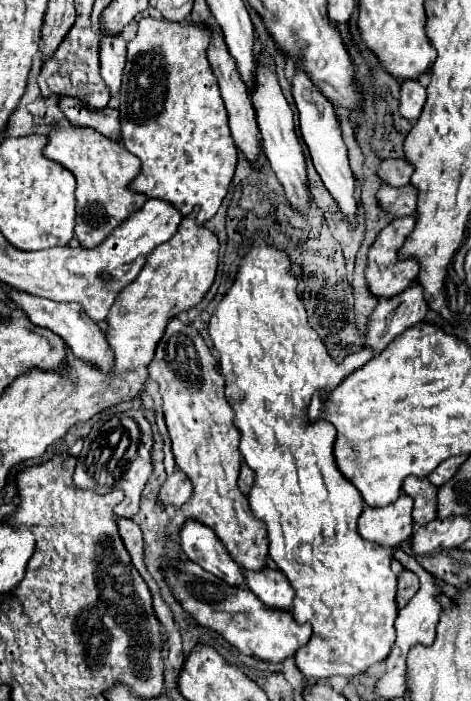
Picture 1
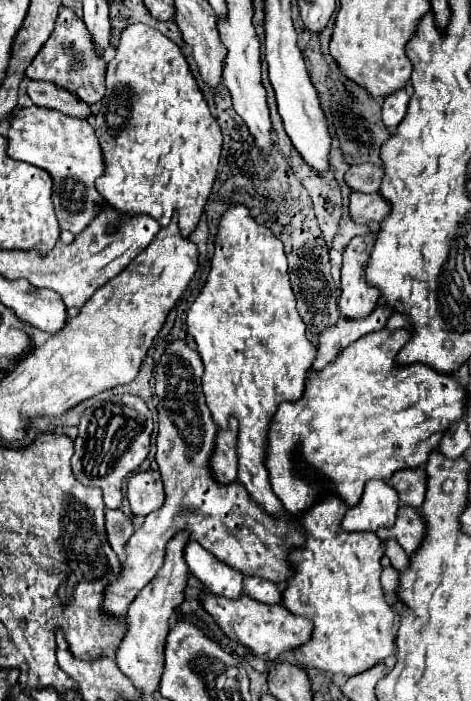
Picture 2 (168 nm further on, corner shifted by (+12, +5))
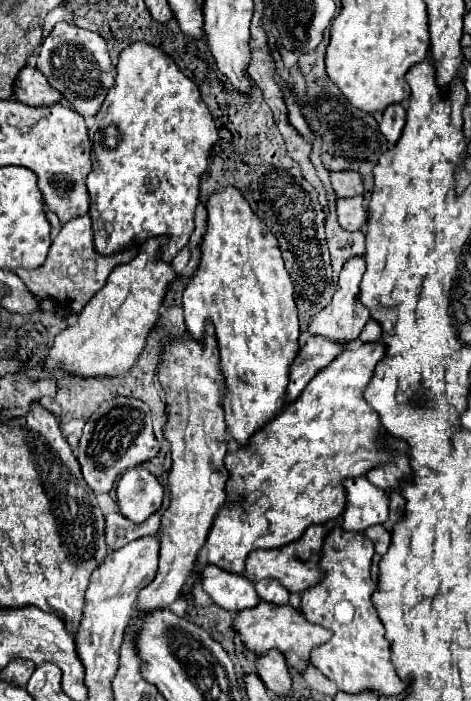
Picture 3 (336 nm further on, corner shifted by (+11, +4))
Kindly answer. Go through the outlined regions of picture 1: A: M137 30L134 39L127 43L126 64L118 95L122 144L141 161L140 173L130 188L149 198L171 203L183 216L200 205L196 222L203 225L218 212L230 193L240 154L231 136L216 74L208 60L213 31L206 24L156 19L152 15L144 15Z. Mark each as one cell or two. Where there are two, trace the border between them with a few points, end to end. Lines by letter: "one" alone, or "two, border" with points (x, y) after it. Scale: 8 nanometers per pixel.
A: one

